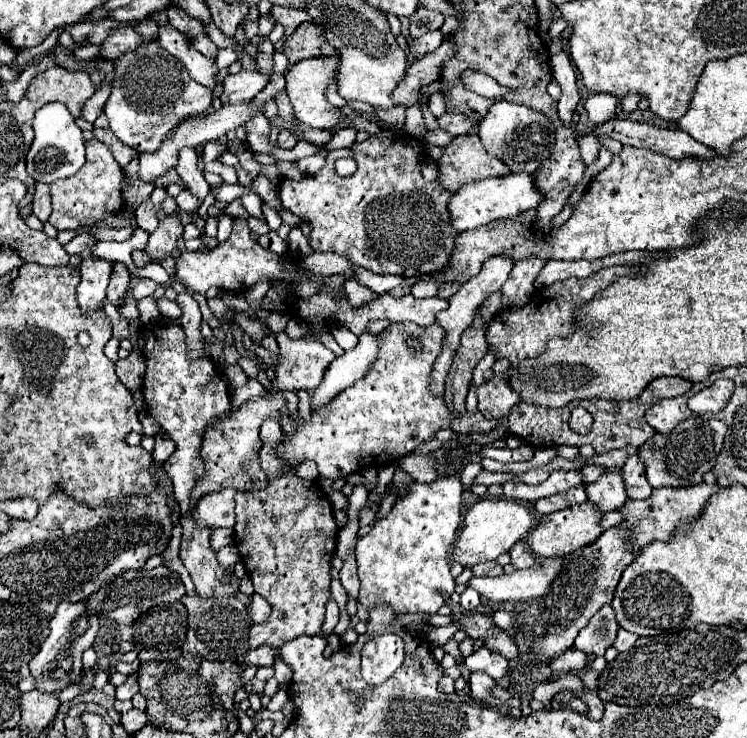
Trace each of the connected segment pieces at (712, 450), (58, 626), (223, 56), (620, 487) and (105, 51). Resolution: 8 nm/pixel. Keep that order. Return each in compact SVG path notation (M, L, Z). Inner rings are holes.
M692 417L678 423L670 433L656 433L638 447L638 457L646 467L646 479L652 487L690 487L702 483L702 475L714 467L722 449L726 425L714 417Z
M84 601L62 603L56 615L50 619L50 635L42 643L40 651L30 661L30 675L34 677L34 687L38 691L60 693L64 687L72 685L82 671L82 653L90 647L100 631L100 619L96 613L88 611Z
M220 49L218 51L216 65L219 69L229 67L236 59L238 60L238 54L233 49Z
M606 471L596 483L588 483L584 489L588 501L594 503L602 513L614 511L628 501L620 471Z
M118 27L100 45L100 55L106 59L118 59L126 51L134 51L142 43L142 37L132 27Z

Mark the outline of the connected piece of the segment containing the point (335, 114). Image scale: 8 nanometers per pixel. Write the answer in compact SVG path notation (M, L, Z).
M314 57L314 59L304 59L298 61L296 65L292 65L286 73L286 93L290 97L292 109L294 109L294 117L310 127L316 129L332 129L336 127L338 119L342 117L340 109L332 107L326 101L326 87L332 79L336 79L336 71L338 71L338 59L336 57Z

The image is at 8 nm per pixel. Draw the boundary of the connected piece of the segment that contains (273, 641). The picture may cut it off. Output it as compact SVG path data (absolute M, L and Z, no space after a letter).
M274 417L262 423L260 437L264 441L260 461L270 483L262 491L236 493L234 545L246 565L254 591L272 605L268 623L250 627L248 643L252 649L270 645L278 653L282 643L298 635L320 635L330 599L330 561L336 551L338 525L334 509L318 481L302 479L294 469L282 473L282 463L274 455L274 447L282 439L282 429Z

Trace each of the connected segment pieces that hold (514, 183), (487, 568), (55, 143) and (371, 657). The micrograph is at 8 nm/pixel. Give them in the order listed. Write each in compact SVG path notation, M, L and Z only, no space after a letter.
M510 173L506 177L490 177L490 179L466 183L466 187L458 189L458 193L452 195L452 199L448 203L448 211L450 211L452 227L458 233L462 233L462 231L482 227L496 219L508 219L508 217L516 217L518 213L524 213L528 209L536 209L540 201L542 201L542 195L538 195L538 191L534 189L532 175Z
M486 561L486 563L476 565L472 571L474 571L474 575L488 575L488 577L494 577L494 575L500 575L500 573L502 573L502 567L500 567L496 561Z
M50 103L40 107L36 111L32 127L36 137L26 159L26 169L34 181L54 183L58 179L66 179L76 171L80 171L80 167L84 165L84 137L74 117L62 103Z
M380 635L362 651L362 677L370 685L384 683L404 661L404 643L398 635Z

